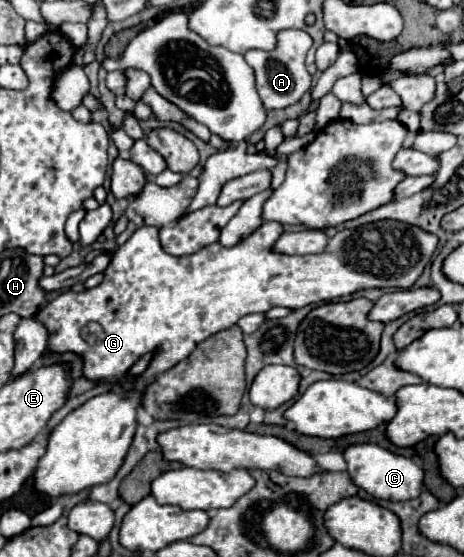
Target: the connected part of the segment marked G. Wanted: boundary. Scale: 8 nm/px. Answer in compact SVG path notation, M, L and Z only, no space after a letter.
M380 220L378 224L374 222L374 226L360 230L340 230L330 238L322 254L308 256L274 252L278 236L280 224L264 222L236 246L224 248L220 244L210 244L210 248L200 248L190 256L176 258L162 250L156 228L138 228L126 244L116 248L104 272L102 284L84 292L62 292L36 314L36 318L50 332L48 348L54 352L70 350L80 354L84 358L84 376L90 380L124 378L128 368L144 352L154 352L148 370L140 376L150 382L160 372L184 360L202 340L234 326L246 314L268 312L274 306L286 306L292 310L304 308L308 304L350 296L364 288L410 288L420 278L438 246L438 236L432 232L422 232L422 228L414 228L412 224L402 224L398 220Z

